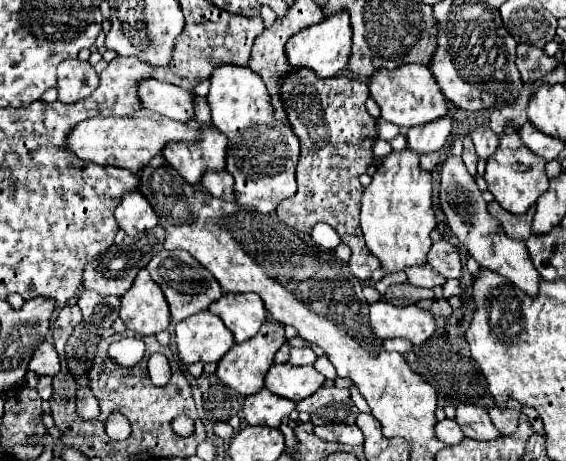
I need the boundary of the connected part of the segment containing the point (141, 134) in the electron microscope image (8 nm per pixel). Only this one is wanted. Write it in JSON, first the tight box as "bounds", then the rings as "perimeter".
{"bounds":[67,108,199,172],"perimeter":[[[147,108],[137,110],[135,114],[121,118],[121,116],[95,116],[79,122],[67,136],[67,150],[79,156],[85,162],[95,162],[103,166],[119,166],[131,172],[139,172],[147,162],[161,152],[165,142],[193,142],[199,136],[195,128],[189,124],[171,120],[167,116],[155,114]]]}

